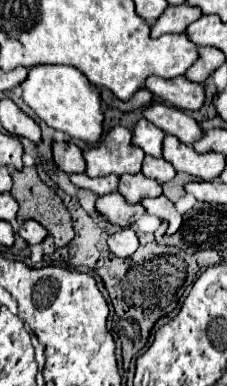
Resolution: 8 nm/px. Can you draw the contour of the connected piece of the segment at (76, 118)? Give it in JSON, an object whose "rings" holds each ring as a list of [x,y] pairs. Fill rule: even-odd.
{"rings":[[[34,66],[28,78],[22,82],[22,100],[36,112],[40,120],[44,120],[50,128],[62,130],[68,136],[82,140],[86,144],[98,144],[102,138],[102,98],[100,90],[88,82],[84,74],[80,74],[72,66]]]}

